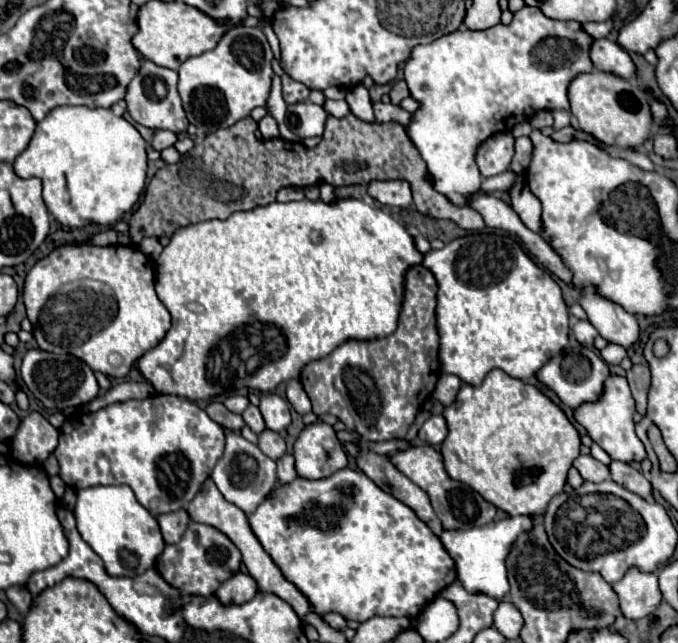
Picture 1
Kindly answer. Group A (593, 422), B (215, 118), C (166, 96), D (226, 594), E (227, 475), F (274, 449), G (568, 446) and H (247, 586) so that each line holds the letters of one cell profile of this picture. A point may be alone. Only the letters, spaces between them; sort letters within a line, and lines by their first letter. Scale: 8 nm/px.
A
B
C
D H
E
F
G

